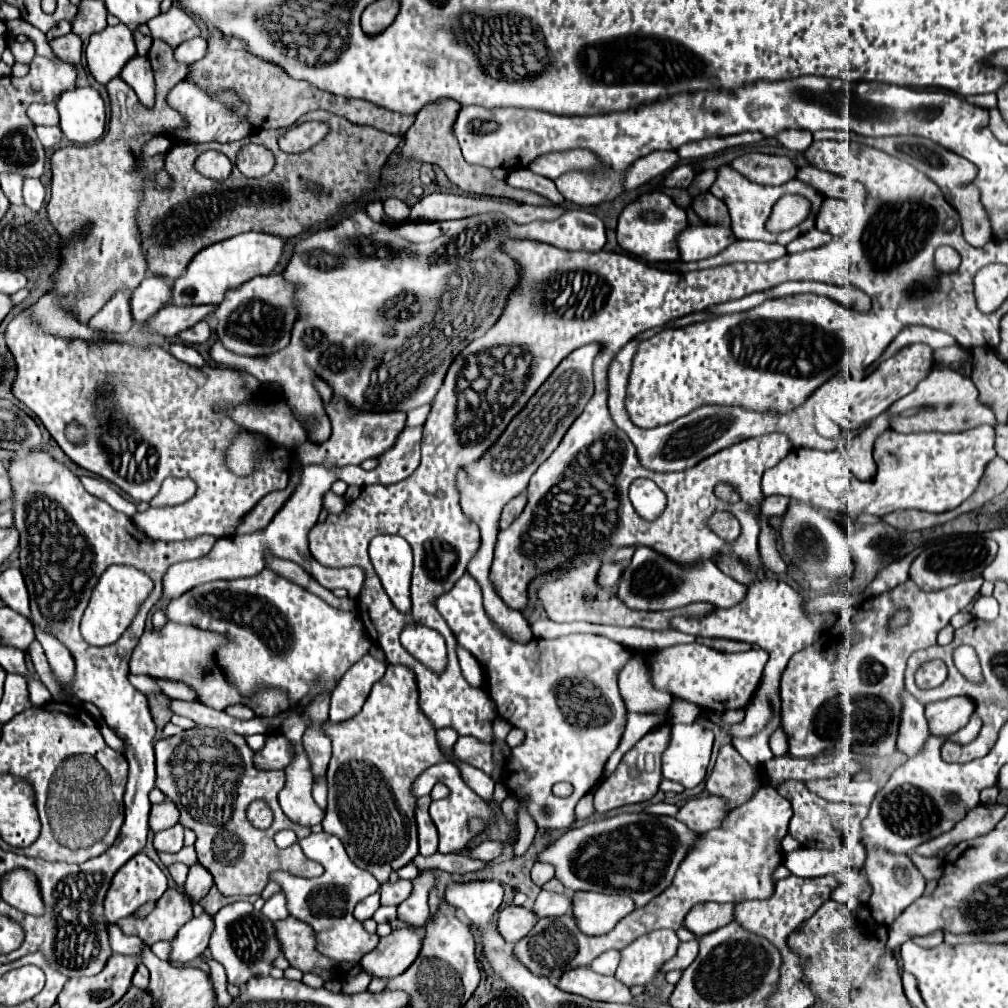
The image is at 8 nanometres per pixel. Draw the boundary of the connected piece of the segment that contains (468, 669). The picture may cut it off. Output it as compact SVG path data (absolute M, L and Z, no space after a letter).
M457 646L457 656L459 656L459 664L461 664L461 670L463 670L463 676L469 678L469 682L473 686L483 686L483 684L479 684L479 676L483 676L483 670L481 670L479 662L461 646Z

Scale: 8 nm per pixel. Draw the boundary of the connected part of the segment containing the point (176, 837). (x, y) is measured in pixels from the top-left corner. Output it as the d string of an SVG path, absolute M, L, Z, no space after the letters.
M175 824L173 828L155 834L153 846L157 852L179 852L183 848L183 826Z

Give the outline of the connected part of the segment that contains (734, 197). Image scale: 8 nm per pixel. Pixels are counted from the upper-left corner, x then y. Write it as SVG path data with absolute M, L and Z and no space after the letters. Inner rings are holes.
M721 166L721 168L719 168L719 176L717 176L715 184L709 188L709 192L727 204L729 214L731 214L731 218L733 218L733 220L731 220L731 228L733 228L733 234L735 234L737 238L741 238L741 240L743 240L743 238L745 238L745 240L749 238L749 240L779 242L779 244L783 244L783 246L785 246L787 242L791 242L793 238L797 238L801 232L807 232L807 230L815 228L815 222L813 222L813 220L815 220L815 214L817 214L817 210L819 210L819 206L821 206L821 202L823 202L823 196L821 196L819 192L815 192L815 188L811 188L809 184L803 184L803 182L797 180L797 178L789 180L789 182L783 184L783 186L761 186L761 184L755 184L755 182L747 182L747 178L743 178L739 172L735 172L735 170L729 168L729 166ZM785 194L799 194L799 196L811 200L811 214L809 214L799 226L795 226L795 228L791 228L791 230L787 230L787 232L771 234L771 232L765 230L765 222L767 222L767 218L769 218L771 208L775 206L775 202L777 202L781 196L785 196Z

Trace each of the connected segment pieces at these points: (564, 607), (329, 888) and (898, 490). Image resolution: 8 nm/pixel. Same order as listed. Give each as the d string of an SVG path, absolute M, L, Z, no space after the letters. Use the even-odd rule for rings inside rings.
M579 556L577 562L567 570L555 570L549 574L547 582L539 590L539 600L543 602L547 616L553 622L591 622L591 624L613 624L613 626L639 626L647 630L667 630L671 628L669 618L683 614L683 616L703 616L713 612L713 606L707 602L695 602L685 608L677 610L663 610L663 612L637 612L629 610L617 596L611 596L603 588L597 586L597 572L601 566L601 556Z
M327 832L309 834L307 838L299 840L299 844L305 850L305 856L319 862L325 868L325 872L319 878L299 878L299 876L295 878L287 872L275 872L271 874L271 880L281 884L283 894L287 898L289 914L313 928L317 950L323 956L337 960L337 962L345 962L345 960L359 962L367 952L371 952L377 946L379 936L369 934L363 928L363 924L353 918L353 908L365 896L377 892L379 882L369 872L363 872L361 868L357 868L349 860L341 840Z
M977 426L965 432L917 432L899 434L895 430L883 432L875 442L877 472L871 484L857 480L845 466L837 450L821 452L809 448L793 448L775 468L763 474L761 490L765 496L783 494L817 508L843 512L857 518L859 512L885 516L893 510L925 510L947 512L965 502L977 488L985 466L995 458L995 430L993 426Z

